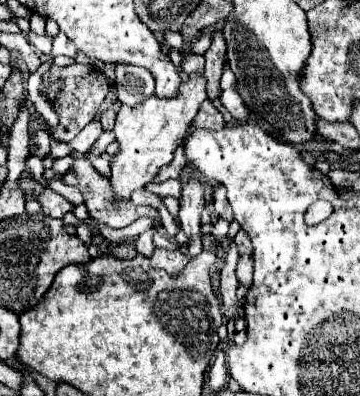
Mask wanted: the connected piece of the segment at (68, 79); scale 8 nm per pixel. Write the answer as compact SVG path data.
M72 63L68 67L58 67L58 65L52 65L44 75L42 75L42 83L40 83L40 93L46 97L46 89L48 89L48 83L54 83L54 81L60 81L62 83L62 91L60 95L50 101L52 109L56 111L58 115L58 125L56 127L50 127L44 119L38 119L40 125L50 131L50 135L56 139L56 141L72 141L78 131L82 131L90 121L94 121L96 113L100 111L100 105L102 101L106 99L106 95L110 93L110 89L102 89L102 91L96 91L100 87L100 83L96 83L96 75L98 75L98 69L94 65L80 65L80 63Z

